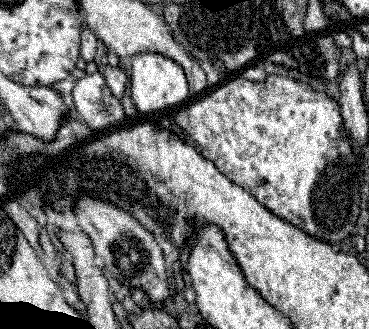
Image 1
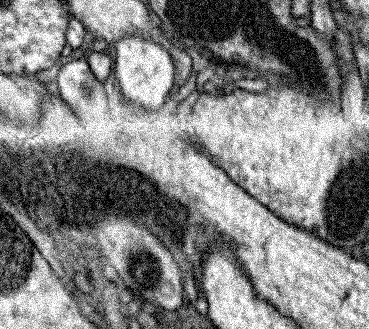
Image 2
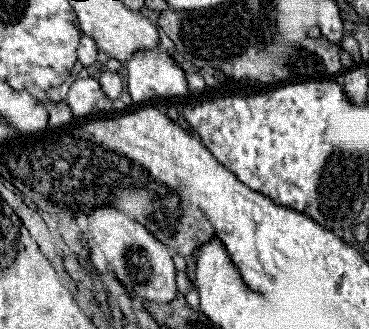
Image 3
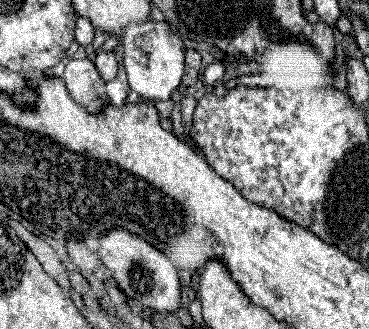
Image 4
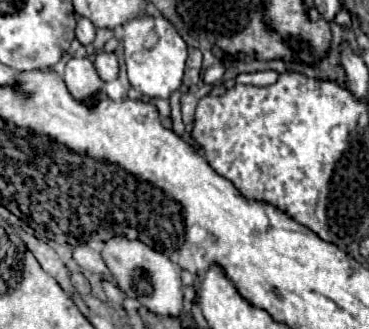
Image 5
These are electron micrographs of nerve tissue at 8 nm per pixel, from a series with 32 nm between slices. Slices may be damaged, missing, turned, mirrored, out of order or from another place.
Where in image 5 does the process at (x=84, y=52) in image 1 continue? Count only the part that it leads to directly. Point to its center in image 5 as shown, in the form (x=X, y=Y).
(x=86, y=30)

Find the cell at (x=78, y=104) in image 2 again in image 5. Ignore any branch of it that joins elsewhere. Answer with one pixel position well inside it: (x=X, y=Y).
(x=80, y=75)

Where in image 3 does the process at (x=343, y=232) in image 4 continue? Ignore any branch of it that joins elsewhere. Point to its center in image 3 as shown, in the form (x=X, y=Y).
(x=300, y=138)

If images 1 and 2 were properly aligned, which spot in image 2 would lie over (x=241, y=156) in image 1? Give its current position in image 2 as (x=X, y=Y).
(x=254, y=165)

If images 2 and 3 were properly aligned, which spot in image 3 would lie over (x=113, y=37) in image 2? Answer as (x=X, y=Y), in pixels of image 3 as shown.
(x=124, y=58)

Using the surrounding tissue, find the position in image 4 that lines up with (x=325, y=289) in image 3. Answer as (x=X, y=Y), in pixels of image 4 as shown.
(x=327, y=299)

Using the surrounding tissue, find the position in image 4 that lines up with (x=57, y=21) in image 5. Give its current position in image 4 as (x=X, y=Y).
(x=57, y=21)

